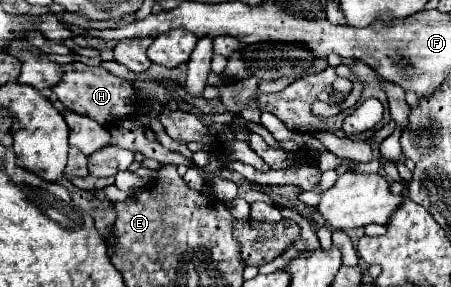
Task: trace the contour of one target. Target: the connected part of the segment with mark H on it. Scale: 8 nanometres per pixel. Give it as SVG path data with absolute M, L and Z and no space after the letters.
M66 63L62 79L52 87L56 99L70 111L88 115L100 125L106 125L108 119L124 119L136 113L138 109L138 95L134 91L134 85L126 79L120 79L106 71L104 67L90 67L84 63Z

